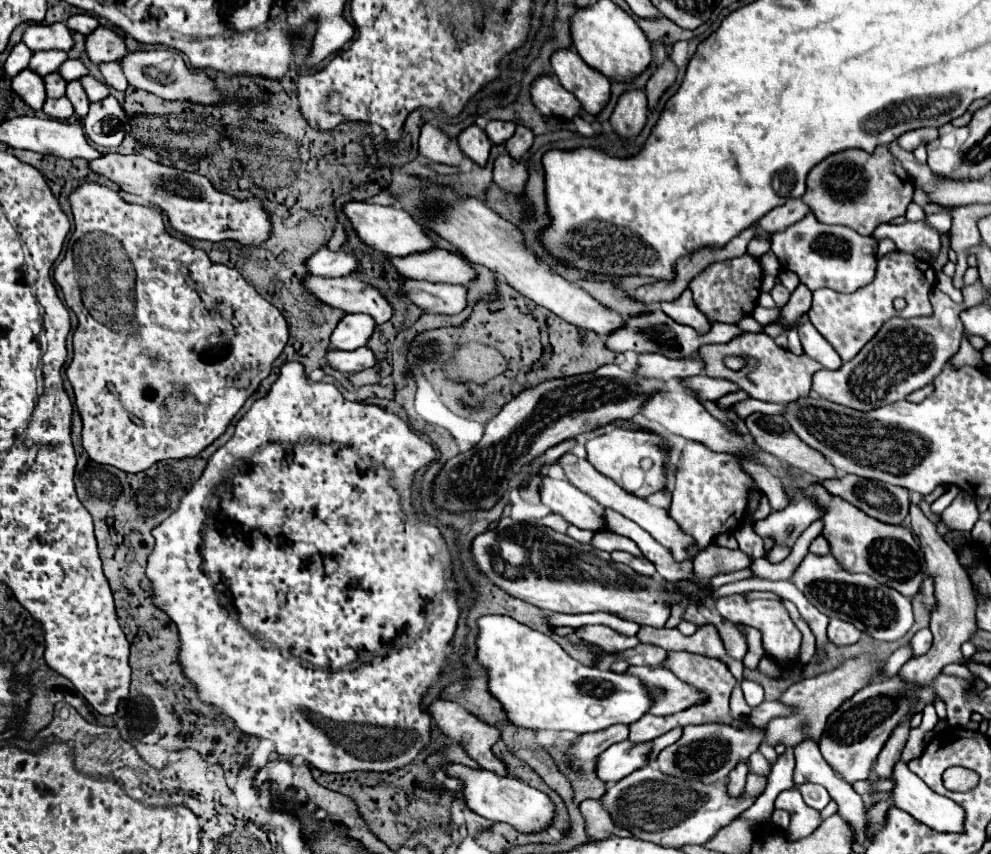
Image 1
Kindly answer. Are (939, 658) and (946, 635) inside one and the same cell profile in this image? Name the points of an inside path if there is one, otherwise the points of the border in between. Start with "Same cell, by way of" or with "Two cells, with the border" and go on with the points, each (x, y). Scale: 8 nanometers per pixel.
Same cell, by way of (940, 647)

